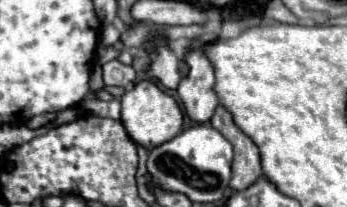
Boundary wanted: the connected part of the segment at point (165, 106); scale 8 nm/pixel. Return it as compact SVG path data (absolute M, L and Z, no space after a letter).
M150 80L138 82L130 92L126 90L126 94L122 96L122 124L130 138L148 150L174 138L182 130L182 120L184 112L180 110L178 102Z

